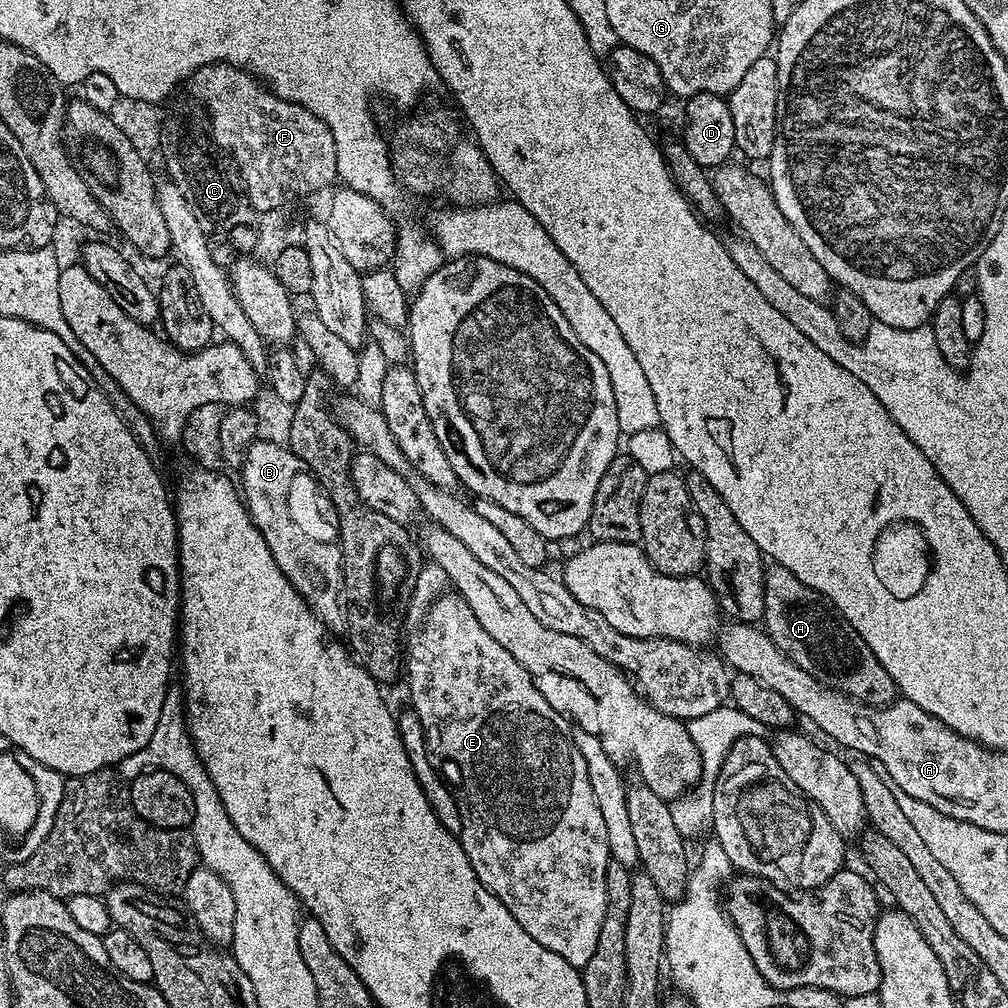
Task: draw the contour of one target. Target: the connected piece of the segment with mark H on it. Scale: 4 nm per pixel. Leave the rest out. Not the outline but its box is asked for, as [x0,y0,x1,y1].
[762,563,897,708]

